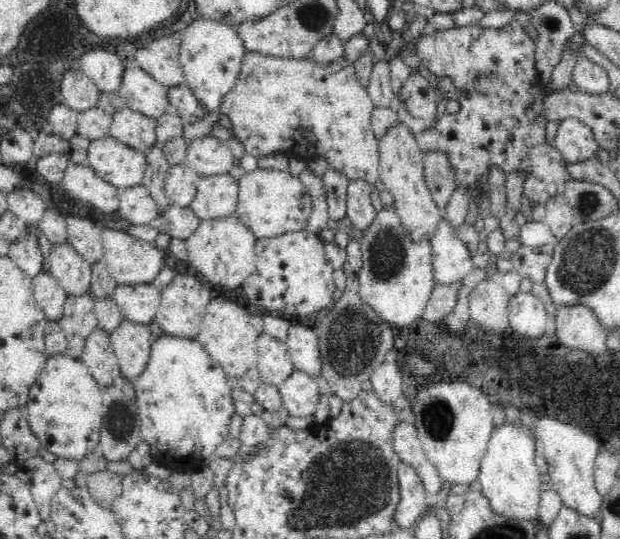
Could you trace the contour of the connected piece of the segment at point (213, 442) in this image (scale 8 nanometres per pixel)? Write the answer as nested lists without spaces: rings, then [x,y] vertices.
[[[160,333],[157,341],[152,343],[145,372],[132,384],[135,392],[133,404],[141,420],[140,439],[149,445],[157,462],[173,470],[204,465],[214,456],[221,441],[229,437],[229,423],[236,413],[231,394],[234,382],[219,365],[213,365],[213,359],[199,341]]]

